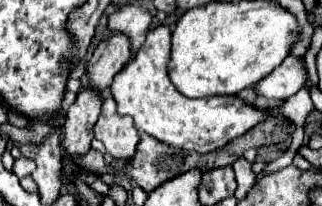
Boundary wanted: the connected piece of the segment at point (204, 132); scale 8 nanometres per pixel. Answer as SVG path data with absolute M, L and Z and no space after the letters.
M160 24L152 28L146 42L136 56L114 76L110 92L118 104L120 116L132 116L138 132L150 134L156 140L192 152L212 152L226 146L230 140L242 136L252 126L262 122L268 108L258 110L244 104L238 96L210 96L210 98L186 98L168 78L166 62L170 54L170 28Z

